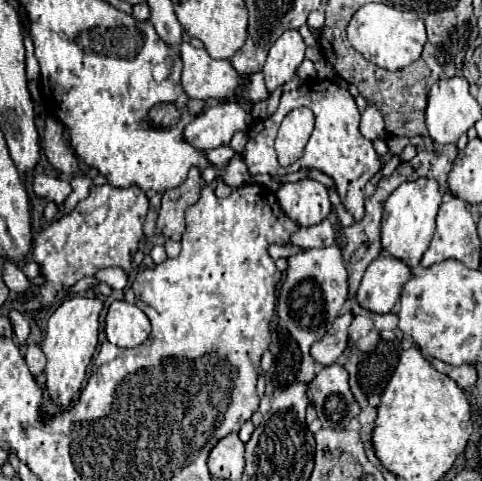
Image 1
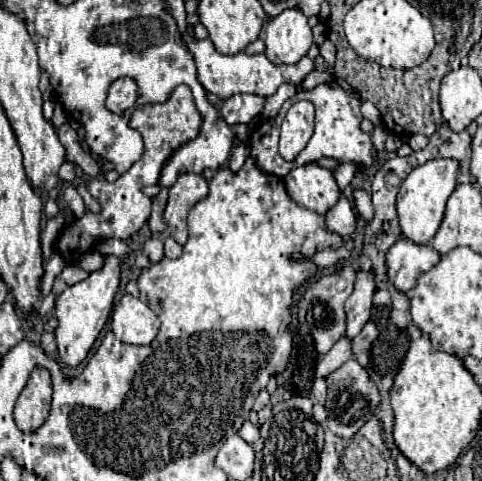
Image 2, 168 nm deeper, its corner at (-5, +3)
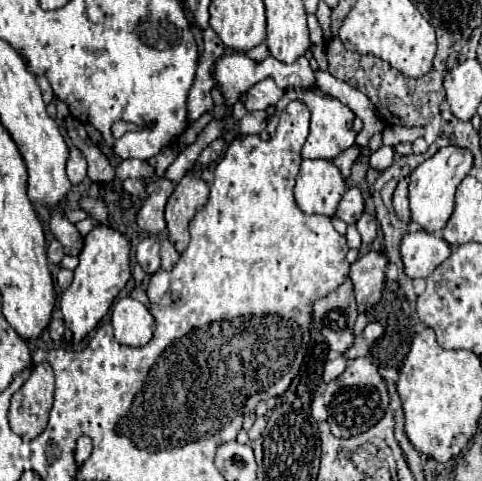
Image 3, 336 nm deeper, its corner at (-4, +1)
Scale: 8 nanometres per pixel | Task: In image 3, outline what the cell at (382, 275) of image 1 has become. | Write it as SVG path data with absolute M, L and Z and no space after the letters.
M420 229L406 233L400 241L404 273L410 279L428 277L450 255L450 251L450 245L440 235L430 235Z

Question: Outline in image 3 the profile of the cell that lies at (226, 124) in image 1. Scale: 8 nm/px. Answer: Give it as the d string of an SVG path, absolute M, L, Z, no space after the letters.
M264 79L256 83L252 89L246 93L244 107L246 111L266 111L270 105L276 105L284 95L284 89L276 87L272 79Z

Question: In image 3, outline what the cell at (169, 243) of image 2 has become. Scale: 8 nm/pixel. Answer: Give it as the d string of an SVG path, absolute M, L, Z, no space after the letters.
M164 239L164 241L162 241L160 255L162 255L162 269L166 269L166 271L170 271L170 269L174 267L174 263L180 259L178 251L174 249L174 245L172 245L168 239Z

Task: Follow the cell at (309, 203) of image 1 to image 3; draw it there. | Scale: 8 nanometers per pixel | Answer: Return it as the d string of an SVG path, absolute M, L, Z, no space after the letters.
M304 159L302 165L300 165L300 173L296 177L296 187L294 187L294 197L296 197L296 203L298 207L306 213L306 215L314 215L314 213L320 213L320 215L328 215L328 217L334 217L336 213L336 207L342 199L346 191L346 183L340 175L340 171L332 165L332 161L326 161L326 159Z

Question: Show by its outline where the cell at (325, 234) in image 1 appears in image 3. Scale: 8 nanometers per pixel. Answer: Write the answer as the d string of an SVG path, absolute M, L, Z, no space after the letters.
M348 189L338 205L338 211L336 211L336 217L342 219L346 225L354 225L360 215L364 211L364 199L362 199L362 193L358 189Z

